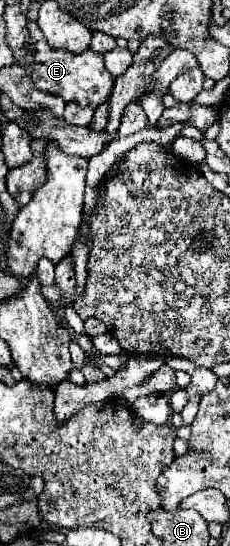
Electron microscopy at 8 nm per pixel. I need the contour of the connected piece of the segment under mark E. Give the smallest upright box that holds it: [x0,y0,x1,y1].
[22,21,114,107]

